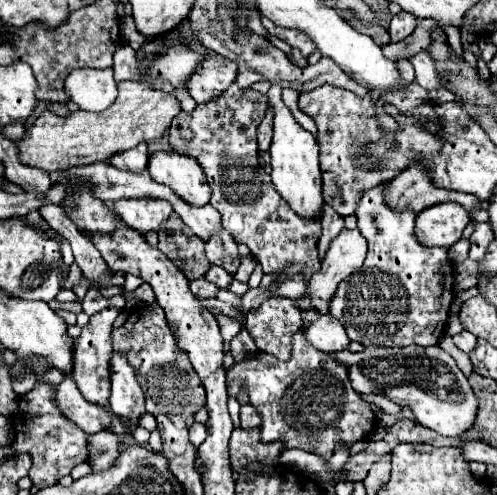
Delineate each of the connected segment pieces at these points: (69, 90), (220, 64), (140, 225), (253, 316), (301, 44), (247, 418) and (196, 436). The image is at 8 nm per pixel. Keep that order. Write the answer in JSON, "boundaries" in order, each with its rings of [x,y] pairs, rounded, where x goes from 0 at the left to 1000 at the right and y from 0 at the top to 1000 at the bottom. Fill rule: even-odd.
{"boundaries":[[[[155,137],[131,158],[131,190],[163,222],[203,226],[231,206],[235,166],[227,162],[227,141]]],[[[425,105],[425,121],[412,121],[400,133],[400,145],[384,154],[384,178],[380,190],[396,210],[412,210],[421,202],[433,202],[445,194],[477,154],[473,129],[465,121],[457,125],[449,113]]],[[[239,404],[231,412],[239,420],[239,440],[260,457],[272,461],[280,473],[316,469],[328,448],[344,436],[348,420],[332,404]]],[[[541,602],[493,638],[493,663],[517,703],[545,711],[561,727],[577,727],[586,711],[586,679],[606,667],[610,638],[590,606]]],[[[525,32],[525,44],[533,53],[533,61],[545,69],[545,73],[557,73],[565,81],[573,81],[586,97],[598,97],[606,101],[610,113],[622,113],[630,101],[634,101],[634,89],[626,89],[626,81],[618,81],[618,73],[610,73],[606,65],[594,65],[594,61],[581,61],[581,57],[565,57],[565,53],[553,53],[545,40],[537,40],[533,32]]],[[[503,816],[487,818],[483,824],[483,863],[503,867],[525,857],[525,842]]],[[[392,853],[392,857],[380,865],[380,889],[384,889],[392,901],[400,901],[400,897],[408,897],[412,885],[416,885],[416,865],[412,865],[412,857]]]]}

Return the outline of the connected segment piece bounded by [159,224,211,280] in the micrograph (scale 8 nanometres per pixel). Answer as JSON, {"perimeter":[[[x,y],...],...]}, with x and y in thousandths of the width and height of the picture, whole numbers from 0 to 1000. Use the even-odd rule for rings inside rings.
{"perimeter":[[[364,453],[360,473],[324,473],[320,481],[320,505],[340,517],[340,525],[380,562],[404,562],[425,541],[425,529],[416,525],[408,501],[412,489],[392,477],[376,457]]]}

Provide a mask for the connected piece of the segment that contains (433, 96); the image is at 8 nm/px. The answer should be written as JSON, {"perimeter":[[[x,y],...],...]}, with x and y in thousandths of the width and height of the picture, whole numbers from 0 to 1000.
{"perimeter":[[[883,178],[875,186],[863,186],[863,202],[873,210],[909,206],[915,200],[918,194],[897,178]]]}

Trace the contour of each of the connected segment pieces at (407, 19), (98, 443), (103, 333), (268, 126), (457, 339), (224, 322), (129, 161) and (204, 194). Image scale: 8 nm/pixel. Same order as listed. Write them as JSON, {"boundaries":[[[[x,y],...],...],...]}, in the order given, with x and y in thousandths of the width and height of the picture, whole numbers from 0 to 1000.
{"boundaries":[[[[807,20],[803,28],[795,28],[791,40],[787,40],[787,53],[783,53],[787,85],[799,85],[799,81],[819,77],[819,73],[831,65],[835,48],[839,48],[839,36],[835,36],[827,24]]],[[[195,873],[175,889],[175,897],[183,897],[183,921],[191,921],[191,929],[183,929],[183,945],[195,954],[219,945],[239,917],[239,881],[227,873]]],[[[215,618],[199,630],[191,630],[179,642],[179,655],[163,663],[163,675],[147,683],[147,752],[143,764],[155,772],[155,784],[179,812],[199,812],[219,820],[219,760],[215,760],[215,727],[223,723],[223,655],[239,638],[239,626],[227,618]]],[[[537,222],[533,230],[533,251],[521,251],[517,259],[517,283],[521,283],[521,303],[541,303],[541,291],[545,291],[545,263],[549,263],[549,251],[545,251],[545,222]]],[[[932,667],[932,671],[924,671],[924,675],[911,679],[911,691],[915,691],[915,699],[920,699],[928,711],[948,715],[948,707],[952,707],[956,695],[960,695],[960,683],[956,683],[948,671]]],[[[437,638],[437,651],[441,651],[441,663],[445,663],[445,675],[449,675],[449,687],[453,691],[465,691],[469,679],[481,675],[481,667],[489,663],[477,646],[457,646],[457,638]]],[[[272,295],[252,307],[235,307],[219,323],[231,339],[256,347],[288,347],[296,339],[296,295]]],[[[308,307],[300,315],[300,352],[312,368],[336,372],[348,388],[360,388],[368,404],[392,416],[408,416],[425,400],[421,372],[408,339],[388,315],[360,307]]]]}

